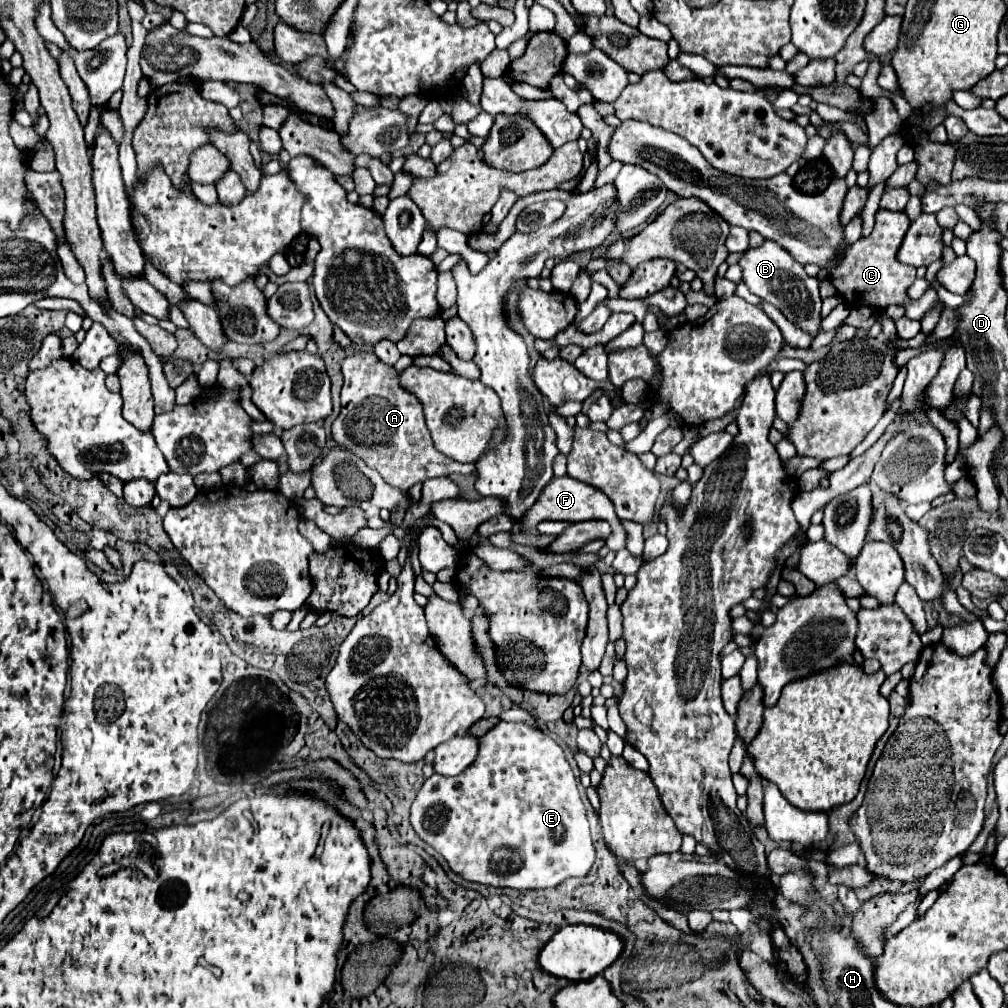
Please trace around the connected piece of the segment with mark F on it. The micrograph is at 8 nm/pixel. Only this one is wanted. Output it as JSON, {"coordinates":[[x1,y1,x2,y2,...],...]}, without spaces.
{"coordinates":[[568,475,564,477,554,477,542,491,540,499,532,505,532,507,525,513,520,525,523,530,534,529,544,519,552,519,552,521,586,521,586,519,604,519,612,525,612,537,608,539,608,547,612,551,620,551,626,543,626,531,622,529,616,511,612,507,612,501,600,491,594,489,592,485,584,485]]}

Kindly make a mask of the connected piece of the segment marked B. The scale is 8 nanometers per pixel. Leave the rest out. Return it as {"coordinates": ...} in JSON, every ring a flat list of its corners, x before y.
{"coordinates":[[764,239,760,247,746,249,738,265,742,267,742,281,748,285,752,293,778,307,792,323,796,323,804,331,808,333,820,331,822,299,818,295,818,279,810,277,786,249,782,249,776,241]]}

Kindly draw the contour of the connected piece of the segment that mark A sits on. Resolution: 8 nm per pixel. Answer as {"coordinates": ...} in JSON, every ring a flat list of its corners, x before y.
{"coordinates":[[354,351,342,361,342,411,332,421,332,439,338,447,358,455,368,467,376,469,382,479,408,491,412,485,432,477,452,473,472,473,472,463,458,463,438,453,428,437,424,415,416,397,400,389,398,373,382,363,372,351]]}

